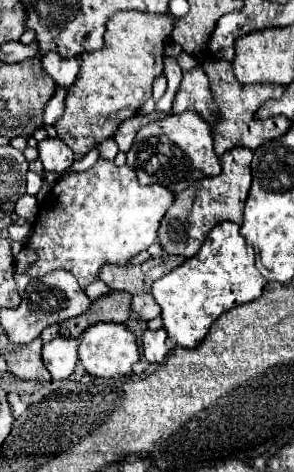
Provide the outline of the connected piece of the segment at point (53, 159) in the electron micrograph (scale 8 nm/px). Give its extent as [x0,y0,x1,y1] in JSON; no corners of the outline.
[38,137,74,173]

